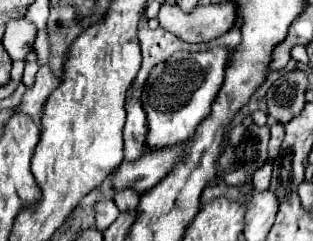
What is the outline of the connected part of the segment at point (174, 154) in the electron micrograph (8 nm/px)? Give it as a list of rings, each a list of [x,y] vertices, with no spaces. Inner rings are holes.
[[[174,145],[160,151],[144,153],[140,159],[134,161],[122,161],[120,169],[112,177],[112,189],[114,193],[124,189],[136,189],[136,193],[144,195],[148,189],[152,189],[160,179],[164,179],[170,169],[180,161],[180,153],[184,153],[182,145]]]

